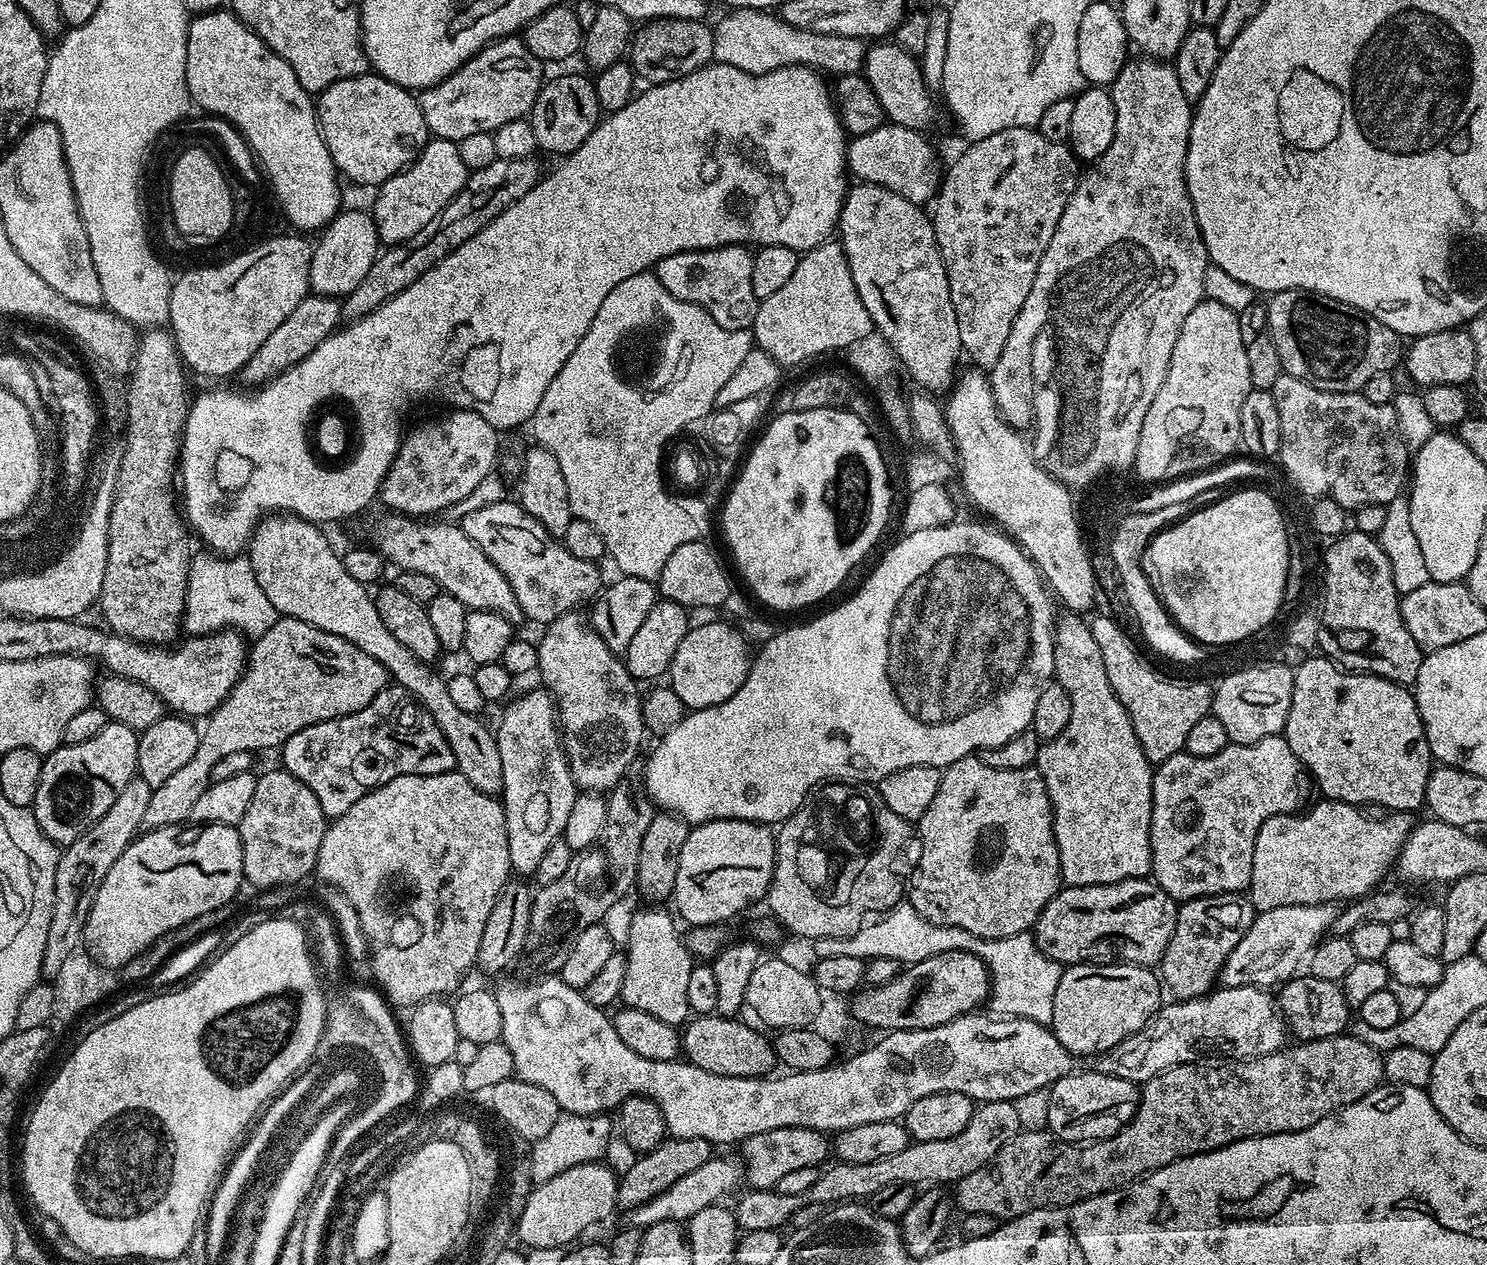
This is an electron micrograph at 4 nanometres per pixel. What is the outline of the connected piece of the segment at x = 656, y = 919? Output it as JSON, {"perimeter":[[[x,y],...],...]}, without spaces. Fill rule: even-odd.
{"perimeter":[[[664,906],[644,907],[648,908],[634,913],[628,924],[626,978],[622,982],[619,999],[625,1008],[642,1010],[645,1014],[654,1014],[654,1018],[662,1018],[662,1022],[680,1026],[690,1016],[686,989],[690,986],[694,957],[688,950],[682,932],[680,936],[676,929],[677,921],[673,913],[668,913]]]}

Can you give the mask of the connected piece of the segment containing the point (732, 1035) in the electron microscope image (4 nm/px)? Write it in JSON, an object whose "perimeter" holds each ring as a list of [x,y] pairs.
{"perimeter":[[[700,1014],[689,1019],[682,1028],[682,1052],[688,1063],[698,1066],[702,1070],[710,1070],[710,1074],[719,1076],[733,1076],[734,1078],[767,1077],[772,1067],[777,1067],[776,1049],[773,1041],[763,1036],[765,1033],[759,1027],[751,1028],[743,1024],[740,1018],[722,1016],[719,1014]]]}

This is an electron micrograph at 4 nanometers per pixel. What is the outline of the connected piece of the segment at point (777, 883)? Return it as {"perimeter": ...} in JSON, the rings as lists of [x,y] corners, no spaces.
{"perimeter":[[[828,782],[817,787],[789,820],[779,825],[776,865],[766,905],[772,911],[769,912],[771,919],[785,933],[805,936],[805,941],[853,936],[873,914],[883,914],[905,899],[906,885],[919,860],[917,829],[886,807],[875,787],[857,786],[852,782]]]}

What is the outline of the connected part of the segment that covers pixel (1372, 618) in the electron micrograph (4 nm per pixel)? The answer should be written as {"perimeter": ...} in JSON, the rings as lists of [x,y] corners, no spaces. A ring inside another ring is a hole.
{"perimeter":[[[1349,530],[1343,536],[1333,539],[1332,544],[1324,552],[1324,568],[1332,574],[1325,576],[1322,596],[1328,600],[1325,612],[1325,633],[1317,637],[1319,651],[1328,659],[1336,661],[1341,668],[1349,672],[1363,672],[1369,676],[1381,676],[1392,680],[1395,684],[1415,685],[1418,670],[1422,666],[1425,653],[1410,638],[1410,630],[1406,630],[1406,622],[1400,613],[1400,593],[1394,586],[1394,570],[1390,570],[1390,558],[1386,558],[1386,550],[1382,550],[1379,539],[1375,535]]]}

